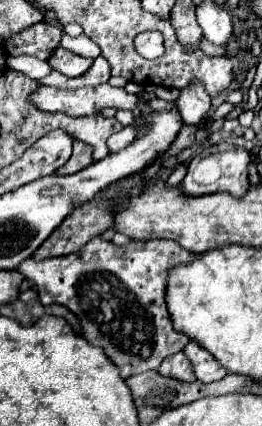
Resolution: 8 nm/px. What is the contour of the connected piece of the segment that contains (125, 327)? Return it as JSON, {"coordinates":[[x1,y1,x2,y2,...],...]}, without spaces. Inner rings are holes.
{"coordinates":[[93,237,79,253,71,253,67,257,49,257,47,261,35,261,29,257,19,265,19,273,25,275,25,279,33,281,39,291,39,301,43,305,61,303,69,307,81,321,83,337,105,351,105,355,121,369,121,377,127,379,131,375,157,369,161,361,167,355,173,355,181,351,189,337,181,331,175,331,173,319,167,311,167,277,171,269,179,265,187,265,191,261,191,251,187,251,176,241,171,239,151,239,151,241,135,241,123,247,117,247,111,241,105,241,101,237]]}

